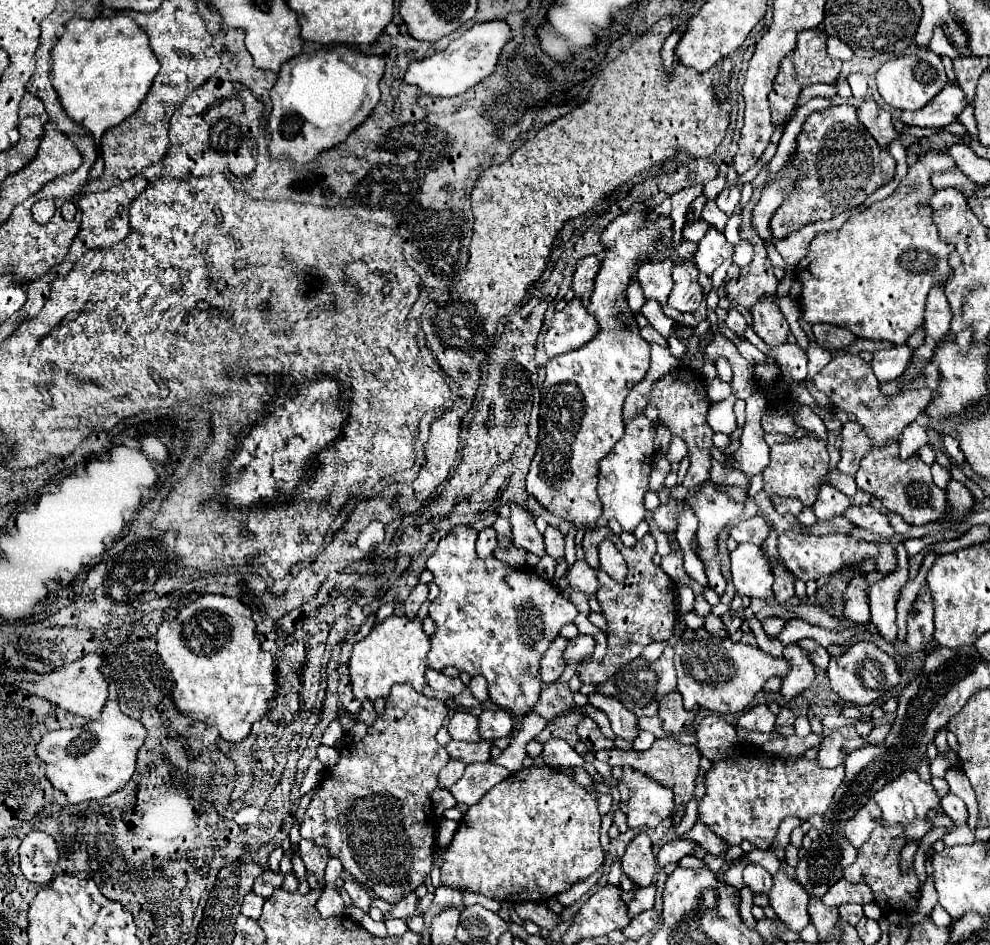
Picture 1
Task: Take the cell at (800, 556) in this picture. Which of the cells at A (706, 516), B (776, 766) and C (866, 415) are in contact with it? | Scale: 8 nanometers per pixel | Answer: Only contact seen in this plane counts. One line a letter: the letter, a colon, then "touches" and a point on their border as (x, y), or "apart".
A: apart
B: apart
C: apart

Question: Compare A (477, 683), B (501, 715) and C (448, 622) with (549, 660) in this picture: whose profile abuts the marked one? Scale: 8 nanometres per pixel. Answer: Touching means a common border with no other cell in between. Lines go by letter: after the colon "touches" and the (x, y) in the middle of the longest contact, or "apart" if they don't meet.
A: apart
B: apart
C: touches (541, 658)

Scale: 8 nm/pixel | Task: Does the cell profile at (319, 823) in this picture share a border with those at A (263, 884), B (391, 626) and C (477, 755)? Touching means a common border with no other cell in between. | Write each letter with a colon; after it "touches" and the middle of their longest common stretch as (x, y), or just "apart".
A: apart
B: touches (402, 683)
C: touches (447, 751)

